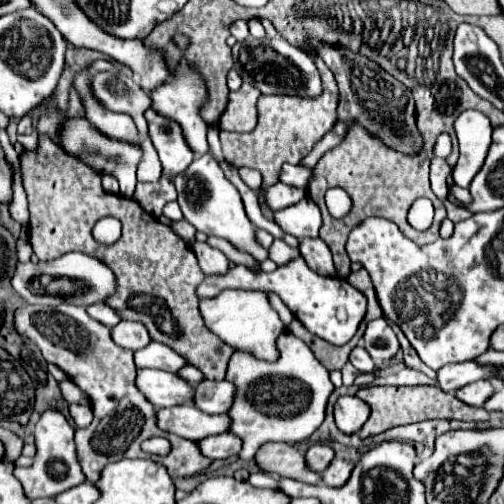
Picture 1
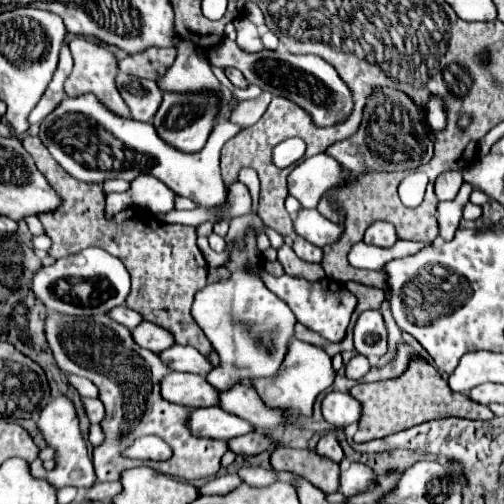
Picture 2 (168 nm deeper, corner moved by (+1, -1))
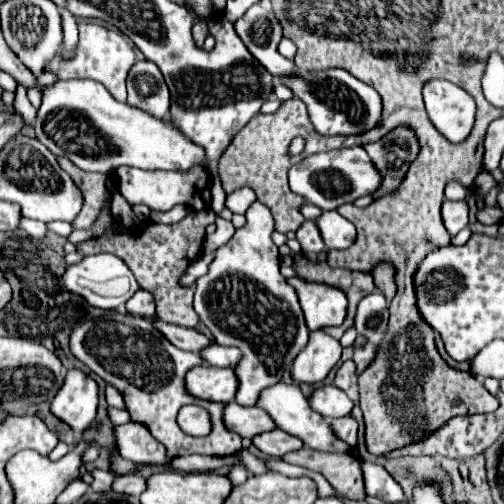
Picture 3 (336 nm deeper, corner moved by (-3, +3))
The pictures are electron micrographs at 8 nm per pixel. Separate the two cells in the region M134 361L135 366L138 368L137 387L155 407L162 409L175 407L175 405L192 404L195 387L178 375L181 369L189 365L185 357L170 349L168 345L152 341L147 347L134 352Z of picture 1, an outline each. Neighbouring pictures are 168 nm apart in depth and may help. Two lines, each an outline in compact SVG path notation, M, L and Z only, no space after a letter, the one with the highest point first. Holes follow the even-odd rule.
M156 341L135 351L134 361L138 369L152 368L176 374L189 365L185 357L170 349L168 345Z
M152 368L138 369L136 384L158 409L192 404L194 400L194 385L176 373Z

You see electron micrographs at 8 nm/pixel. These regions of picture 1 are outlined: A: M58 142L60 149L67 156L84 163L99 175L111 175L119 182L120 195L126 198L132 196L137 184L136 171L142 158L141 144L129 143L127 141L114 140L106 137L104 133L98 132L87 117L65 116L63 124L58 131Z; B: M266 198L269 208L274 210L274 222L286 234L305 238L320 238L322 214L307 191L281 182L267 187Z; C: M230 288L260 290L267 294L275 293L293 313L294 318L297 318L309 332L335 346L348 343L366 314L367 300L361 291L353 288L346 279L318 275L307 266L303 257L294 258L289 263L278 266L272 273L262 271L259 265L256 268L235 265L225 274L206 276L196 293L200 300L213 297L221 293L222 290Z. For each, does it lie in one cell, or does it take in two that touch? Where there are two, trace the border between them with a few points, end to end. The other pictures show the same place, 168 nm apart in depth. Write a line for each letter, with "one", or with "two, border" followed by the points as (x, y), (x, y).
A: one
B: two, border (306, 195), (295, 203), (274, 212)
C: one

